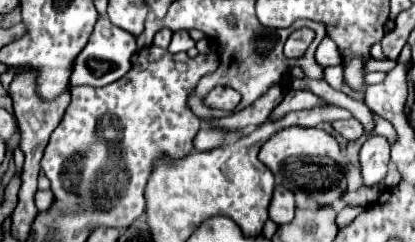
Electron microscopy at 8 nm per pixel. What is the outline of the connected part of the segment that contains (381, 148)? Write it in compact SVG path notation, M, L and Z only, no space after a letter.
M373 135L369 137L359 153L361 173L365 179L365 185L377 185L383 181L383 177L389 171L389 143L385 137Z

